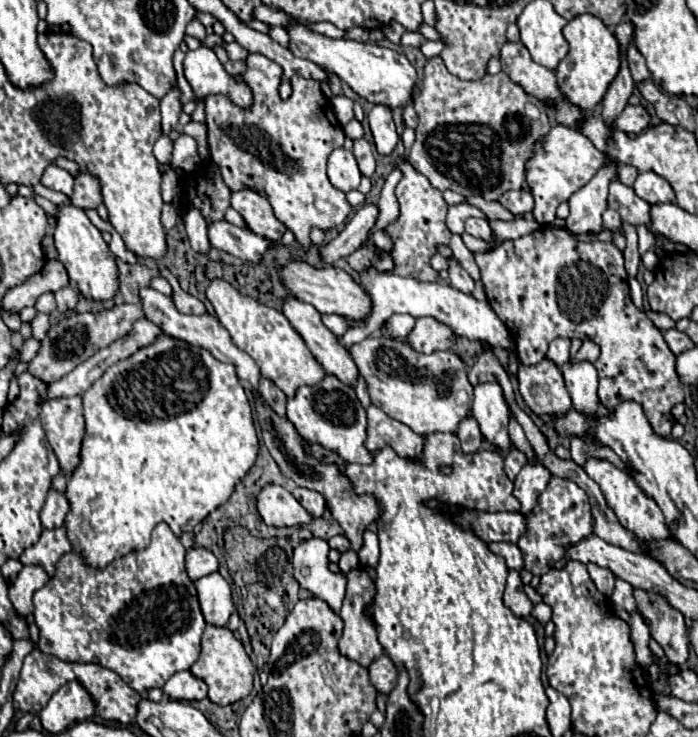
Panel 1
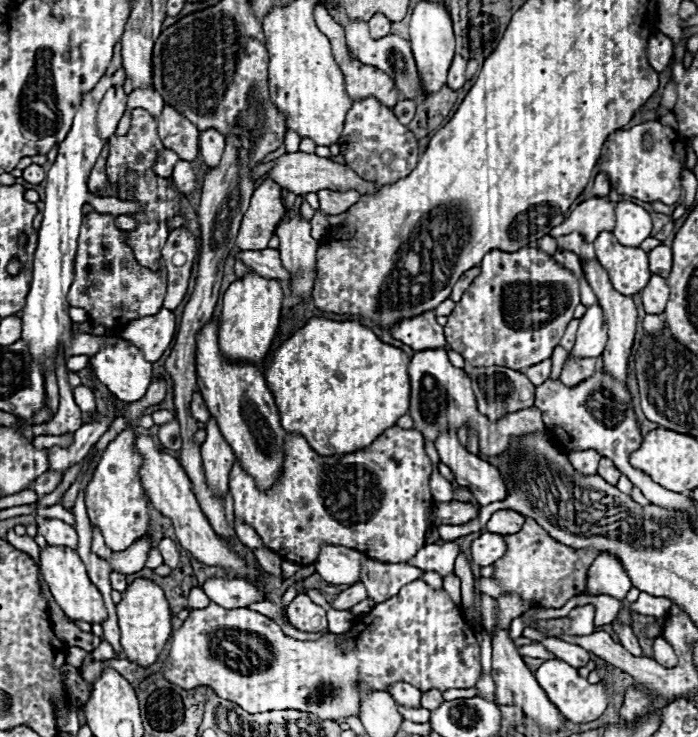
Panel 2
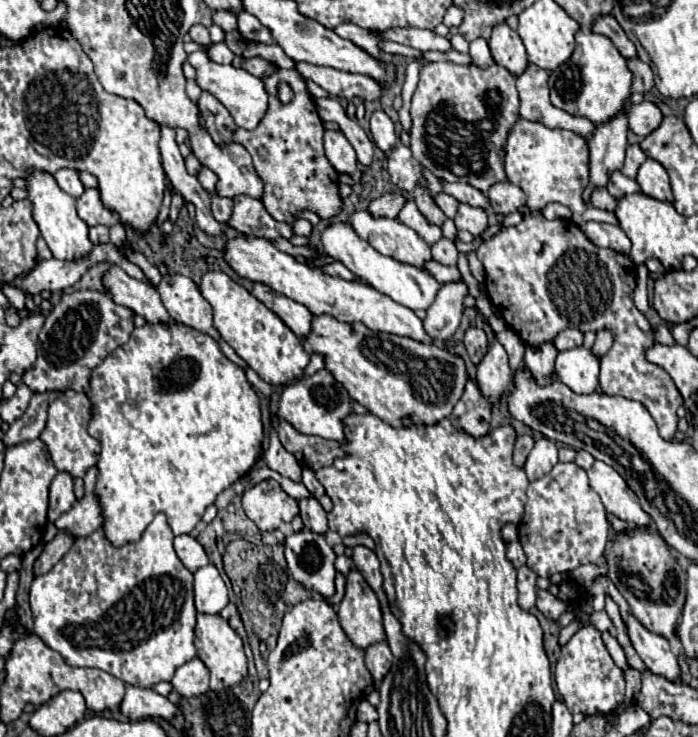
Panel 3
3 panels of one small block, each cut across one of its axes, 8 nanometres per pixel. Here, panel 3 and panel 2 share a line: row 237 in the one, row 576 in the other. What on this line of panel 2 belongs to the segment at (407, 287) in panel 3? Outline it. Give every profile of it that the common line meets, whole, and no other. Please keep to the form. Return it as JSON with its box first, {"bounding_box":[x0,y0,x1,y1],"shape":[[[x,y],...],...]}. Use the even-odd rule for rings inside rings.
{"bounding_box":[314,544,362,586],"shape":[[[322,544],[322,546],[320,546],[320,554],[318,554],[314,566],[316,566],[316,572],[318,572],[326,582],[352,586],[352,584],[360,582],[360,580],[358,580],[358,576],[360,576],[360,564],[358,564],[358,560],[360,560],[360,558],[362,558],[362,554],[360,554],[360,552],[354,552],[352,548],[342,548],[342,546],[336,546],[336,544]]]}

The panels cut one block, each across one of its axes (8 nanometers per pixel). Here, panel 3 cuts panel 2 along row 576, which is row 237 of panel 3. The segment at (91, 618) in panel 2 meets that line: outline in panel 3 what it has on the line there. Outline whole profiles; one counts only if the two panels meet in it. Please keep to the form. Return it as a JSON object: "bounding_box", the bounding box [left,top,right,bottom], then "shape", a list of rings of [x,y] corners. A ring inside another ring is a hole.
{"bounding_box":[28,172,94,260],"shape":[[[30,172],[28,180],[28,198],[34,204],[34,220],[40,226],[40,232],[48,244],[48,248],[52,250],[54,258],[58,260],[80,260],[84,256],[90,254],[90,250],[94,248],[94,244],[88,238],[88,224],[76,214],[76,200],[66,194],[62,188],[58,188],[58,184],[54,182],[54,178],[46,172]]]}

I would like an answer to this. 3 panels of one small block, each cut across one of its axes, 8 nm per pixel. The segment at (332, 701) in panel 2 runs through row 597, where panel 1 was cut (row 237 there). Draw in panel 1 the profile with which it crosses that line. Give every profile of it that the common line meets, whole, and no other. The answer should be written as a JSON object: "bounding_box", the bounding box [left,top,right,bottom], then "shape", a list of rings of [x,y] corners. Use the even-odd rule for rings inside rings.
{"bounding_box":[386,154,450,280],"shape":[[[402,154],[398,156],[396,168],[402,172],[402,180],[396,186],[396,198],[400,204],[400,216],[396,222],[392,222],[386,230],[390,232],[390,236],[394,238],[394,250],[392,250],[392,258],[396,262],[394,274],[400,276],[412,276],[412,278],[420,278],[420,280],[438,280],[438,272],[434,272],[430,268],[430,256],[436,254],[436,246],[438,244],[448,244],[450,240],[450,230],[446,226],[446,212],[448,212],[448,204],[442,198],[442,192],[436,190],[430,180],[414,170],[414,166],[410,166],[408,156]]]}

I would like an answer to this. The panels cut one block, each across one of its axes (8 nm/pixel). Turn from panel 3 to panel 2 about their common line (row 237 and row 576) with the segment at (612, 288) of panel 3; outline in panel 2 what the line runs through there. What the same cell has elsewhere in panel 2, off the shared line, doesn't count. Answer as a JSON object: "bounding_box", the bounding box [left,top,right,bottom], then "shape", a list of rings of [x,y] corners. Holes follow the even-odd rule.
{"bounding_box":[492,518,598,608],"shape":[[[526,518],[520,532],[506,536],[506,544],[508,544],[506,556],[502,556],[502,560],[498,560],[498,564],[494,564],[496,572],[492,576],[492,578],[500,580],[502,592],[516,592],[538,608],[562,608],[570,598],[586,592],[586,572],[588,572],[590,564],[596,560],[598,552],[574,552],[572,548],[566,548],[564,544],[560,544],[552,536],[548,536],[546,530],[540,528],[530,518]]]}

